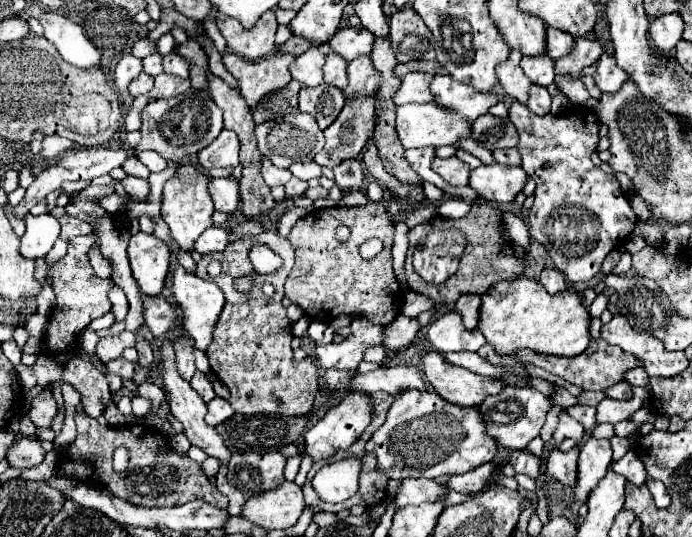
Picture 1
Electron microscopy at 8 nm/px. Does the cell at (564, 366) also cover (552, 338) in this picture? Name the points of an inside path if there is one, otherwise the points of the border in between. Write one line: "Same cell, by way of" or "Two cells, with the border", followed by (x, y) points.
Two cells, with the border (513, 354), (515, 351), (527, 348), (531, 351), (547, 355), (575, 357), (575, 355), (580, 355), (587, 350), (592, 339)

